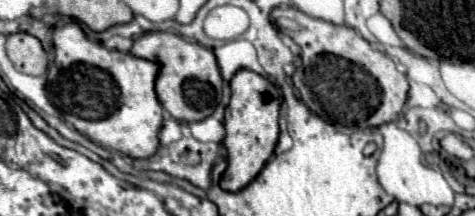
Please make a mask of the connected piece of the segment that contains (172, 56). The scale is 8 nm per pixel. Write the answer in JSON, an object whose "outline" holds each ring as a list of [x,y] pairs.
{"outline":[[[146,32],[134,40],[130,52],[138,58],[146,58],[160,64],[156,94],[164,110],[168,110],[176,120],[198,122],[214,112],[222,96],[222,76],[216,56],[210,48],[204,48],[198,42],[186,40],[172,32]]]}

